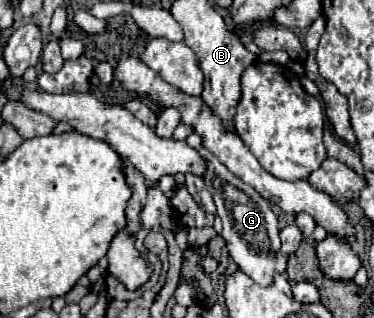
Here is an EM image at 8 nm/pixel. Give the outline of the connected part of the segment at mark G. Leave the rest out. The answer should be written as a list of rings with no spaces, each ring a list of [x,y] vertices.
[[[196,133],[188,135],[186,143],[198,149],[208,161],[204,183],[214,197],[214,203],[218,209],[216,215],[222,219],[222,225],[224,225],[222,237],[226,241],[230,257],[234,259],[234,263],[238,265],[242,273],[254,279],[254,283],[258,283],[260,287],[268,287],[270,283],[274,283],[274,275],[282,275],[288,267],[288,257],[282,255],[282,249],[280,249],[280,237],[278,237],[280,229],[278,229],[276,213],[270,209],[270,203],[262,199],[262,195],[258,195],[254,187],[246,185],[242,179],[232,175],[208,149],[202,147],[200,135]]]

